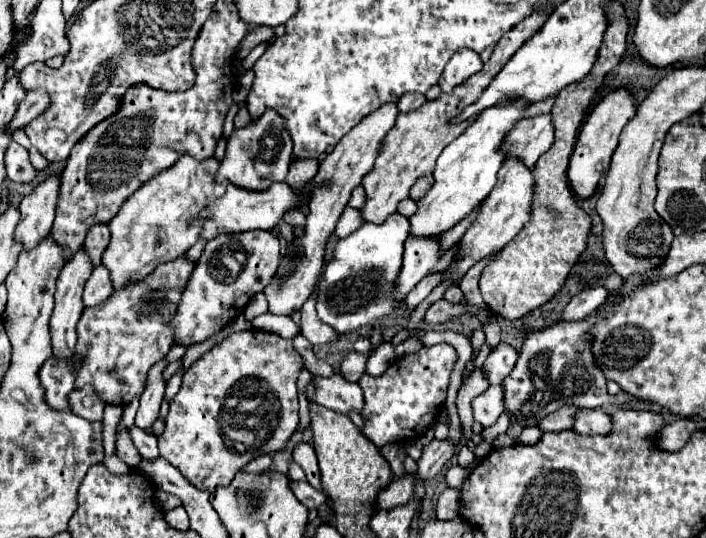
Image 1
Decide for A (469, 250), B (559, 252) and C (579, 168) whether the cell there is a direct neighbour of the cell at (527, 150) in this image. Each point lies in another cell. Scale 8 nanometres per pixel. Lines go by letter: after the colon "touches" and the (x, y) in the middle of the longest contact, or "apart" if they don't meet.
A: touches (522, 160)
B: touches (552, 142)
C: apart

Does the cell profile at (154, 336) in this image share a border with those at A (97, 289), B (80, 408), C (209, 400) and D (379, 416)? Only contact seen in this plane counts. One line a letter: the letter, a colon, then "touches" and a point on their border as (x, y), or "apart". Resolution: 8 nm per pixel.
A: touches (101, 301)
B: touches (94, 392)
C: apart
D: apart

